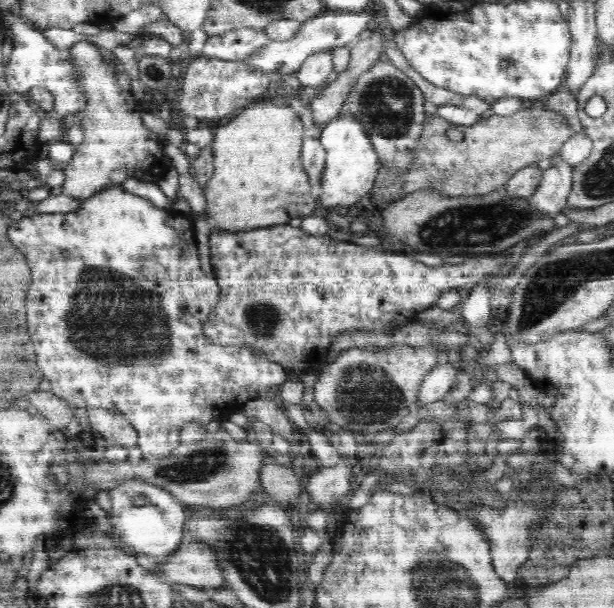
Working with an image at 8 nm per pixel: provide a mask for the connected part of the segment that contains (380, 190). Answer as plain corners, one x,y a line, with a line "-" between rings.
542,107
521,109
511,116
493,115
489,118
484,117
472,126
462,126
462,128
458,128
464,134
464,138
460,142
448,140
446,132
452,130
452,128
458,128
458,126
440,116
427,115
426,120
424,120
424,130
422,130
422,136
420,136
420,144
416,146
414,152
411,152
413,161
409,164
409,167
403,173
394,175
394,173
388,171
388,167
380,164
375,185
370,192
372,198
374,198
374,204
376,206
388,206
394,200
420,190
434,190
434,192
440,192
440,194
452,196
452,198
490,194
494,190
504,187
518,170
535,163
545,165
547,161
552,160
553,156
560,152
561,146
570,136
576,134
568,125
566,119

